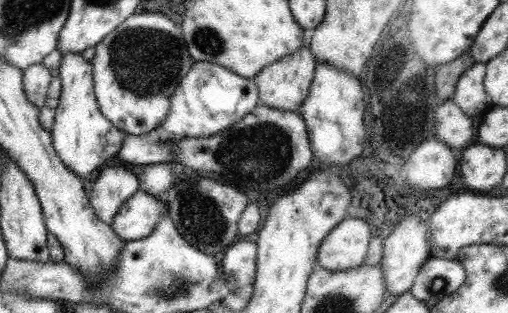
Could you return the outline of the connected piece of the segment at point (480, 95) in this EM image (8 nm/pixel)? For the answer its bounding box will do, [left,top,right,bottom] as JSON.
[449,63,490,117]

